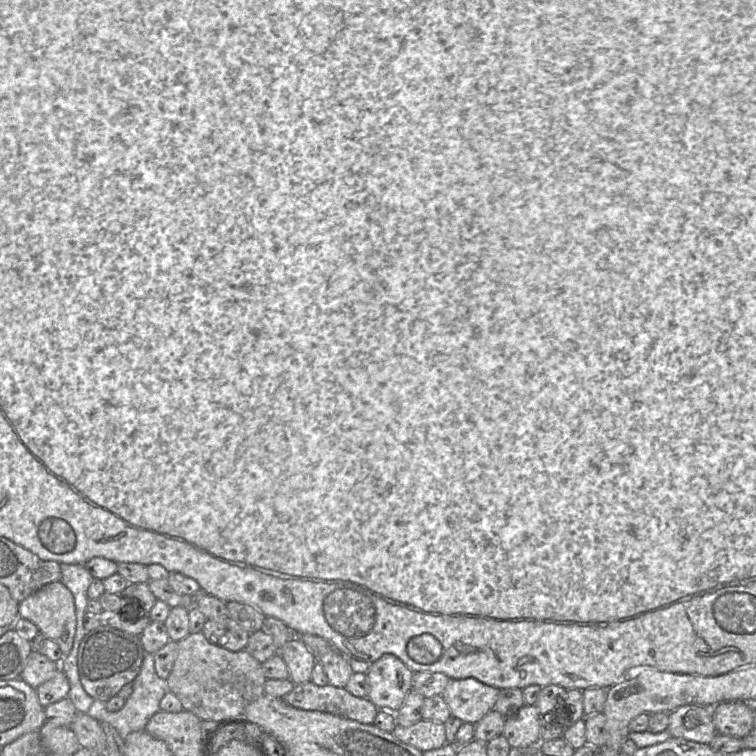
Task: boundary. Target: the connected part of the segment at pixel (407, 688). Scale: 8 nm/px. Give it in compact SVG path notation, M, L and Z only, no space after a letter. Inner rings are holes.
M384 654L366 667L368 699L379 710L396 713L412 690L413 674L399 658Z

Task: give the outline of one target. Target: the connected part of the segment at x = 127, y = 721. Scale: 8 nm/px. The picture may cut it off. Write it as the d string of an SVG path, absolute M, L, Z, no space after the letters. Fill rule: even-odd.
M145 651L143 663L139 674L133 680L133 691L126 699L122 709L116 712L110 712L106 708L106 702L94 699L87 714L99 722L107 722L113 726L122 739L125 739L130 733L143 731L149 719L160 711L160 701L169 691L166 680L160 678L155 671L154 654Z

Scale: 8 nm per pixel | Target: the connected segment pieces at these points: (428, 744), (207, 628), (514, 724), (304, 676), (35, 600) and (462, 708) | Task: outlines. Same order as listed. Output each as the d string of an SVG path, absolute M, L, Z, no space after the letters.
M422 719L409 727L396 725L392 733L400 741L415 747L421 752L439 749L448 744L445 724L440 722Z
M230 617L207 619L202 633L210 643L231 651L244 650L250 636Z
M524 705L516 713L506 717L503 735L511 748L539 745L541 715L537 708Z
M293 634L293 637L285 643L279 653L289 669L290 679L294 684L311 681L316 657L299 636Z
M61 581L49 583L21 601L18 614L34 623L39 633L56 642L63 653L63 659L69 654L76 633L76 608L73 594Z
M474 678L450 679L441 694L451 715L463 723L476 724L493 707L500 689L485 685Z

